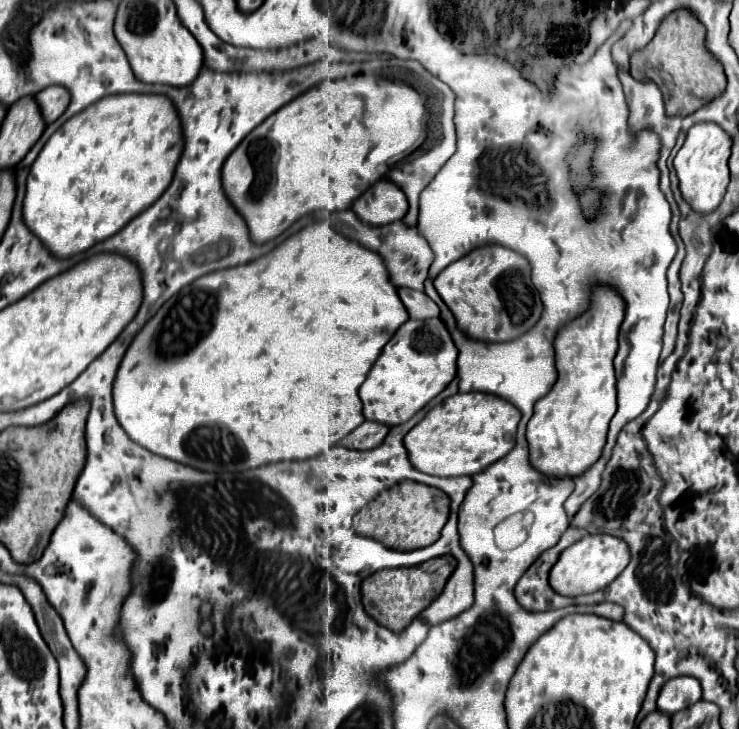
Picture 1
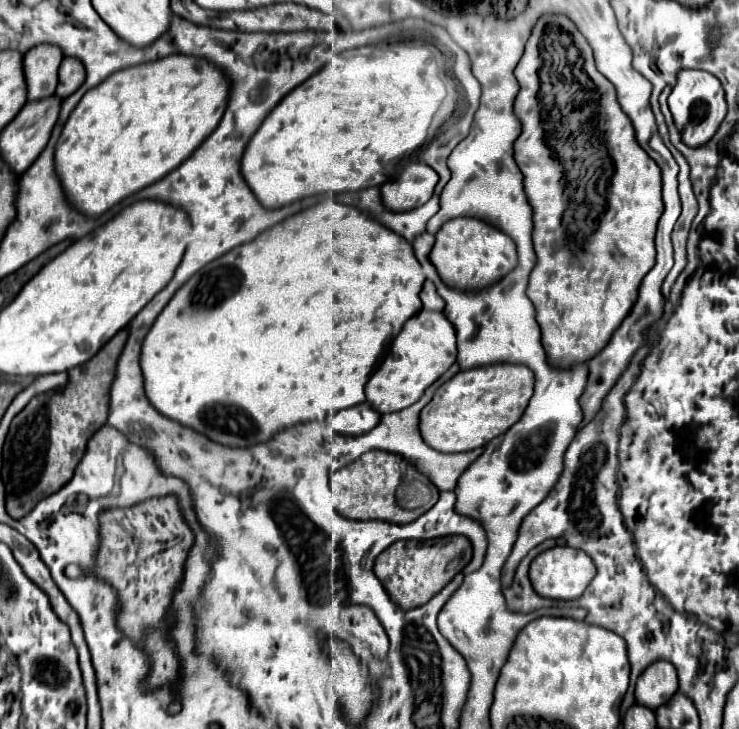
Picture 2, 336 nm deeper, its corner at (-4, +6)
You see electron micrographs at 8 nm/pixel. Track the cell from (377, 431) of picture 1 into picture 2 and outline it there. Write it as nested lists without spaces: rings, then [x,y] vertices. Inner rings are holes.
[[[366,401],[352,407],[352,409],[344,409],[342,413],[332,415],[330,427],[346,437],[360,437],[370,433],[376,425],[380,423],[380,413],[376,413]]]

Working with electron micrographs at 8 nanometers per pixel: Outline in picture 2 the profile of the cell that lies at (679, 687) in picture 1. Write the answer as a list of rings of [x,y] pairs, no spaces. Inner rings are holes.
[[[656,661],[640,675],[636,683],[636,703],[650,709],[658,709],[660,705],[664,705],[664,701],[670,701],[676,691],[676,667],[668,661]]]

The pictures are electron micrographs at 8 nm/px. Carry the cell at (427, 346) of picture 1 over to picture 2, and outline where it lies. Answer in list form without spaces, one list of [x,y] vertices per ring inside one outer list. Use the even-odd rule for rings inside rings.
[[[420,311],[406,321],[394,339],[388,357],[378,365],[368,381],[366,401],[378,413],[394,413],[416,403],[422,393],[456,361],[456,331],[444,313]]]

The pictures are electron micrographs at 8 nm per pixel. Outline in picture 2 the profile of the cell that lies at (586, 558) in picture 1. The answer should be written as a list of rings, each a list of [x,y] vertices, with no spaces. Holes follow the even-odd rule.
[[[570,545],[546,549],[530,565],[530,581],[536,589],[536,593],[542,597],[552,597],[552,599],[566,599],[566,601],[578,599],[586,591],[586,587],[590,585],[590,579],[594,575],[596,575],[596,565],[588,557],[588,553],[584,553],[576,547],[570,547]]]

